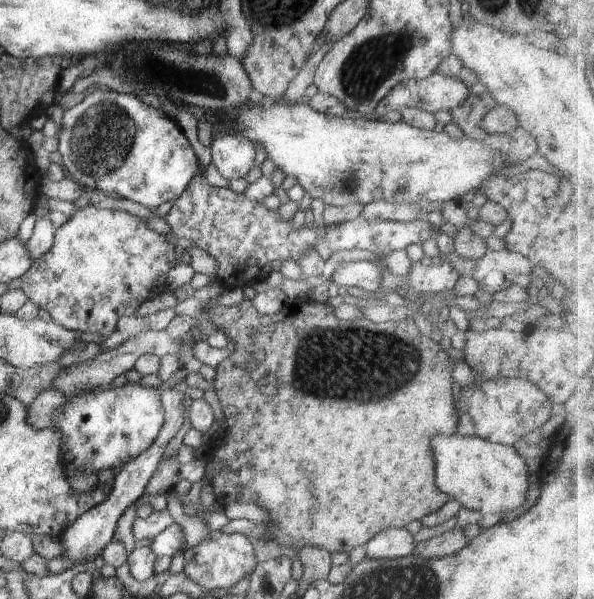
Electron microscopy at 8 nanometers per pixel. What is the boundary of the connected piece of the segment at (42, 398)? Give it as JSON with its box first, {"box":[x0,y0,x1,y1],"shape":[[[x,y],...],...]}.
{"box":[26,389,67,430],"shape":[[[56,389],[43,390],[26,405],[26,422],[38,430],[50,428],[56,410],[62,408],[66,402],[67,398],[62,392]]]}

